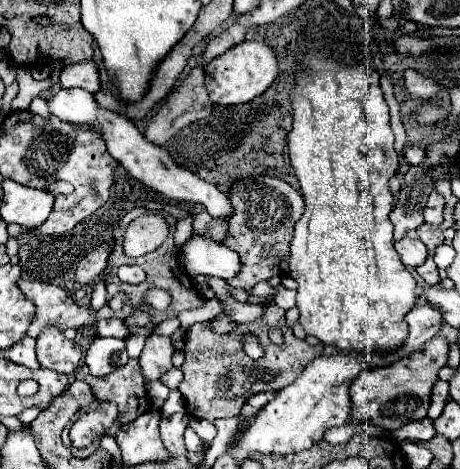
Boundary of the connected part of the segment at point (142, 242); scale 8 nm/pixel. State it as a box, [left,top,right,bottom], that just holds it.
[124,214,168,257]

